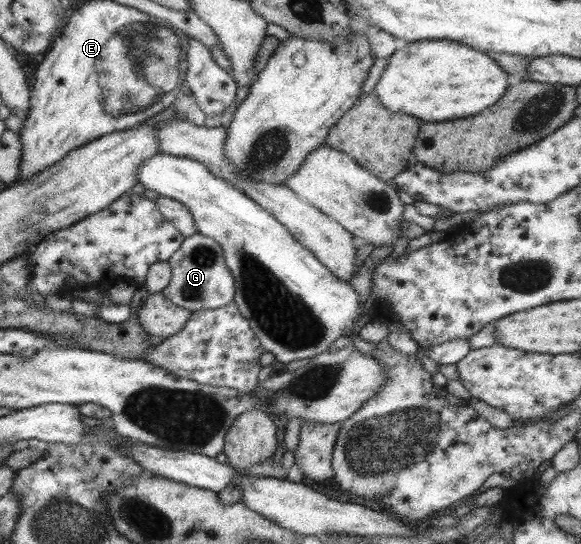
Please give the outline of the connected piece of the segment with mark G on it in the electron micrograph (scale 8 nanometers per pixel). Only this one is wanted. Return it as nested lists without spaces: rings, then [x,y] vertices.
[[[196,232],[184,238],[177,251],[166,261],[170,265],[169,283],[160,291],[167,301],[190,312],[199,309],[217,309],[227,305],[234,296],[234,283],[224,264],[221,247],[210,237],[203,237]]]

